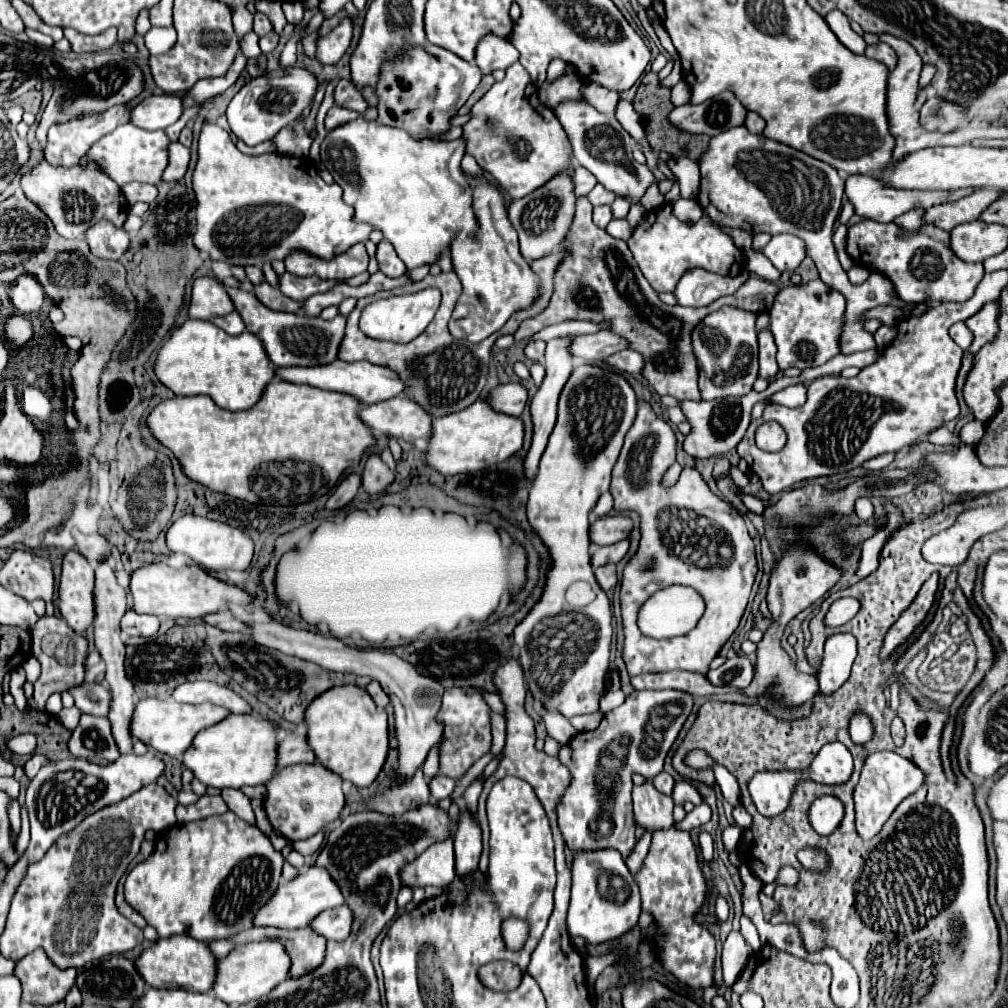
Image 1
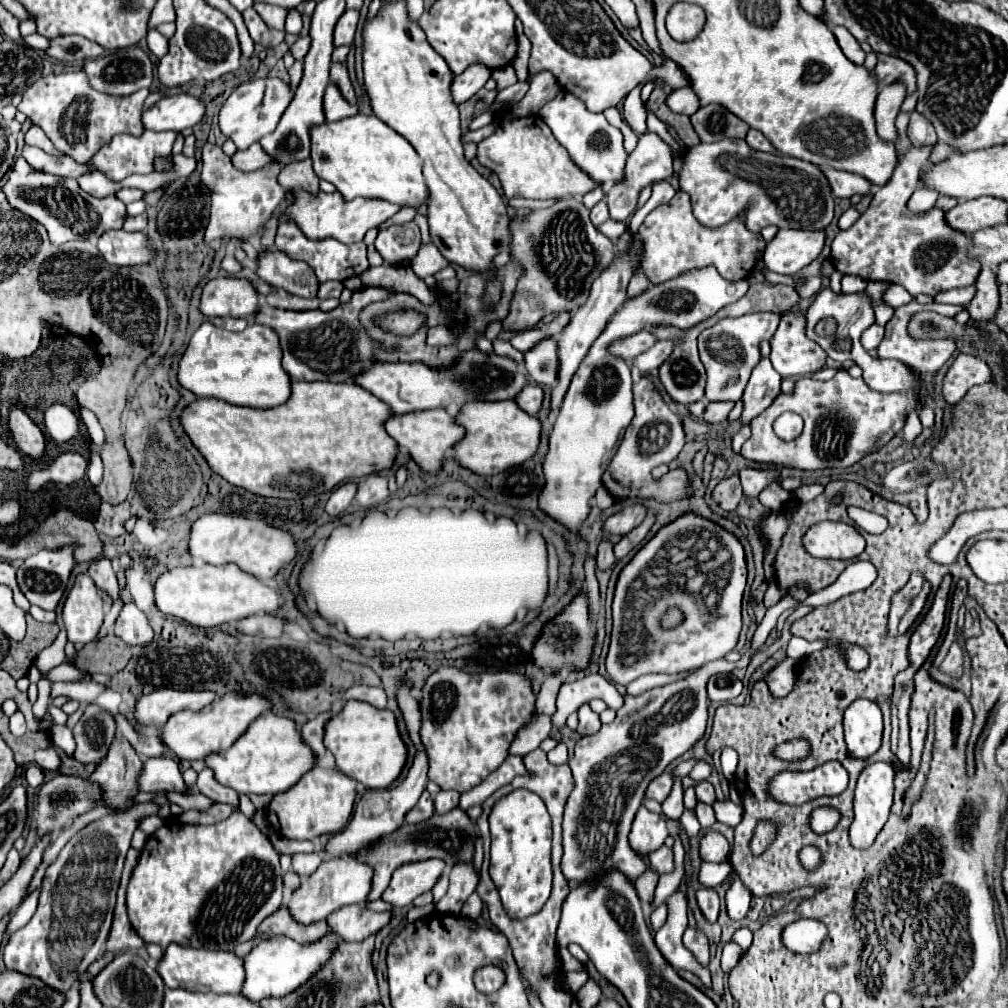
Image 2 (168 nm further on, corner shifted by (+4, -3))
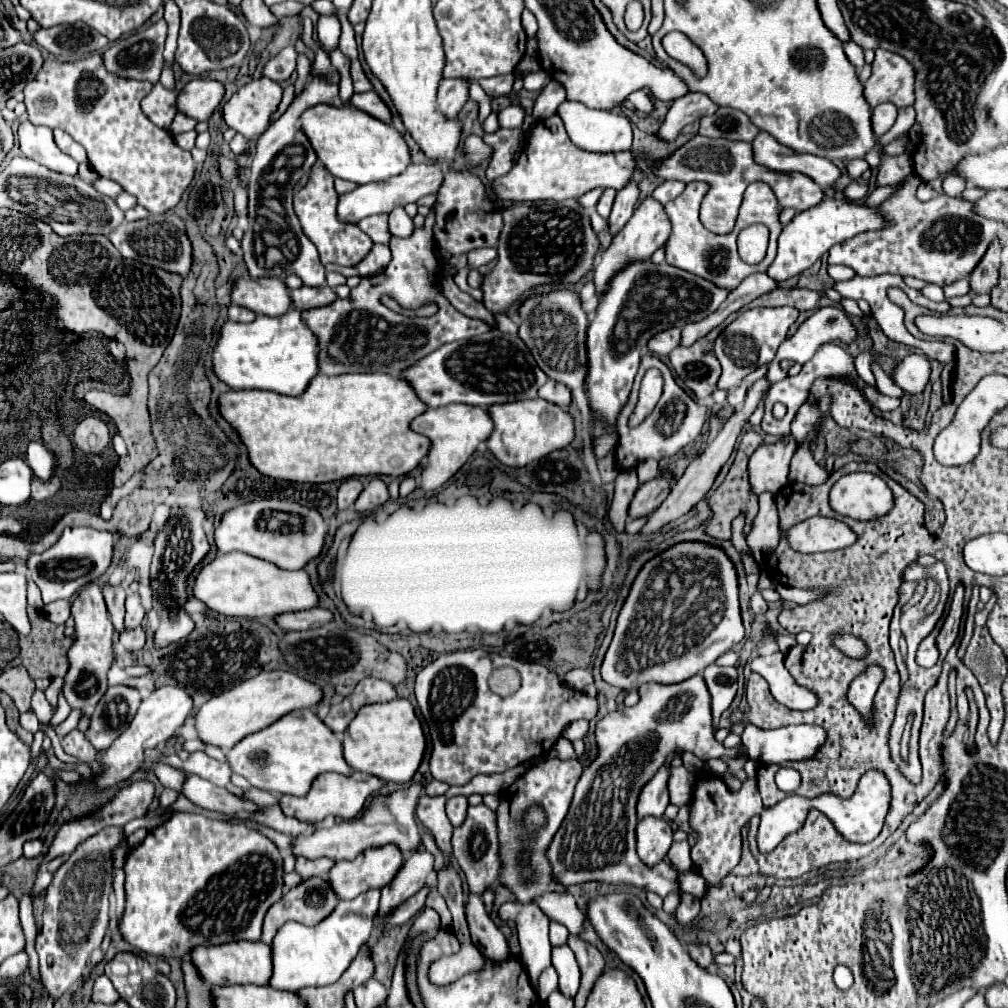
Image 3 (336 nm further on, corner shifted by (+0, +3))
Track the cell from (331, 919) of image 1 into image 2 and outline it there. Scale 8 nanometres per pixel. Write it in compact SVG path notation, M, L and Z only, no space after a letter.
M344 906L330 914L328 926L334 934L338 934L342 940L362 940L370 934L378 934L384 926L388 926L392 920L392 912L372 912L366 906Z

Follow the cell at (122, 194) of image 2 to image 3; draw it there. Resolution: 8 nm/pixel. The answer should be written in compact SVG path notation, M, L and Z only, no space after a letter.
M106 178L96 180L96 182L94 182L94 186L96 186L96 190L98 190L100 194L110 196L110 198L116 198L116 196L122 192L120 184L116 184L116 182L112 182L112 180L106 180Z

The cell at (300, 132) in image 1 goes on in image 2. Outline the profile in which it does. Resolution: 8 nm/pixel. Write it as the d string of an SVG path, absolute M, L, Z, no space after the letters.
M258 142L252 144L252 146L250 146L248 150L244 150L244 152L238 150L238 152L232 156L232 164L234 164L234 168L238 168L238 170L256 170L256 168L262 168L262 166L270 164L272 160L274 160L274 158L268 156Z

